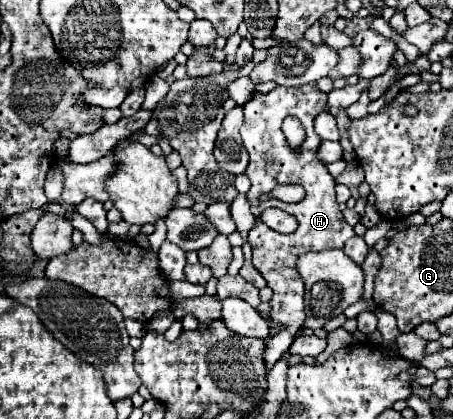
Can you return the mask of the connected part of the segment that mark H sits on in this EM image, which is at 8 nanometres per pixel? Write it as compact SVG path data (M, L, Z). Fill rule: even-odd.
M306 84L298 88L284 88L276 86L268 94L254 94L252 100L244 104L244 124L240 128L244 148L250 154L250 164L246 170L246 176L252 182L252 188L248 192L248 200L252 206L252 214L256 216L254 228L248 232L248 244L254 252L254 268L264 276L266 284L272 288L274 296L270 300L270 320L278 322L278 326L290 330L292 334L298 332L304 326L306 314L304 314L305 286L298 270L296 260L304 252L322 252L332 248L344 248L346 240L354 236L354 228L346 224L342 210L338 208L336 194L334 194L334 180L322 162L318 162L316 152L320 146L320 138L312 128L312 122L318 112L326 108L326 94L318 90L316 84ZM286 116L296 116L302 126L306 128L306 140L300 150L292 150L286 142L286 136L282 132L282 120ZM296 182L306 188L306 198L298 204L286 204L280 200L266 200L260 202L258 198L262 194L268 194L278 184ZM266 208L280 208L292 214L298 220L298 230L294 234L278 234L270 230L266 224L260 222L260 214Z

